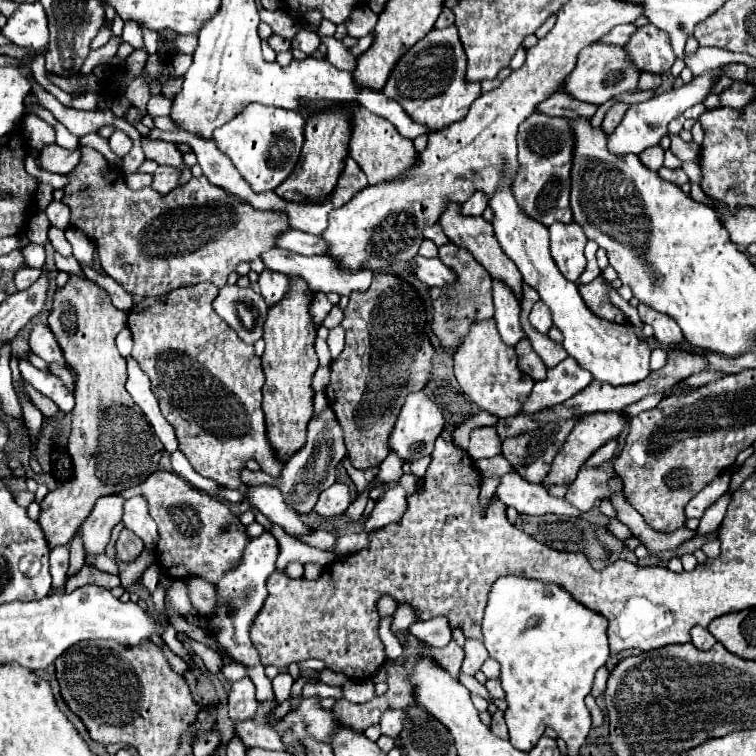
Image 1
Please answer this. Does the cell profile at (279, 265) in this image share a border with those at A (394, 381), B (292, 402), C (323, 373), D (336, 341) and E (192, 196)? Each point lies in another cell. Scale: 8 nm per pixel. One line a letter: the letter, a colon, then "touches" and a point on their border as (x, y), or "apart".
A: touches (365, 291)
B: touches (302, 281)
C: apart
D: apart
E: touches (265, 250)

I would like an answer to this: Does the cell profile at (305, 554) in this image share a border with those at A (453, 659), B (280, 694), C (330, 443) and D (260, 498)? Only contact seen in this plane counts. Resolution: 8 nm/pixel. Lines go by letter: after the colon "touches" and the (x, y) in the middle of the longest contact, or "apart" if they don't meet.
A: apart
B: apart
C: apart
D: touches (285, 530)

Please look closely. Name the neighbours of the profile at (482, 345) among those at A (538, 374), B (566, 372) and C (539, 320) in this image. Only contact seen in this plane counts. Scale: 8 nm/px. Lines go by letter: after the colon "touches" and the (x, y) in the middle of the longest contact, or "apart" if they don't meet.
A: touches (519, 367)
B: touches (526, 396)
C: apart

